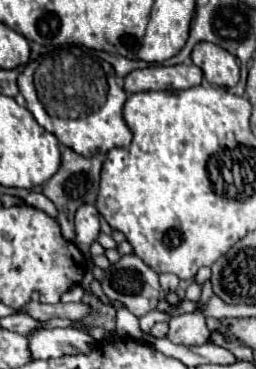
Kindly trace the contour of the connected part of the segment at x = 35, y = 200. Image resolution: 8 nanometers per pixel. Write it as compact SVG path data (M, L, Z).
M30 192L30 194L24 198L24 202L28 202L30 206L46 212L50 218L58 220L58 210L54 210L54 204L52 204L44 194L40 194L40 192Z

